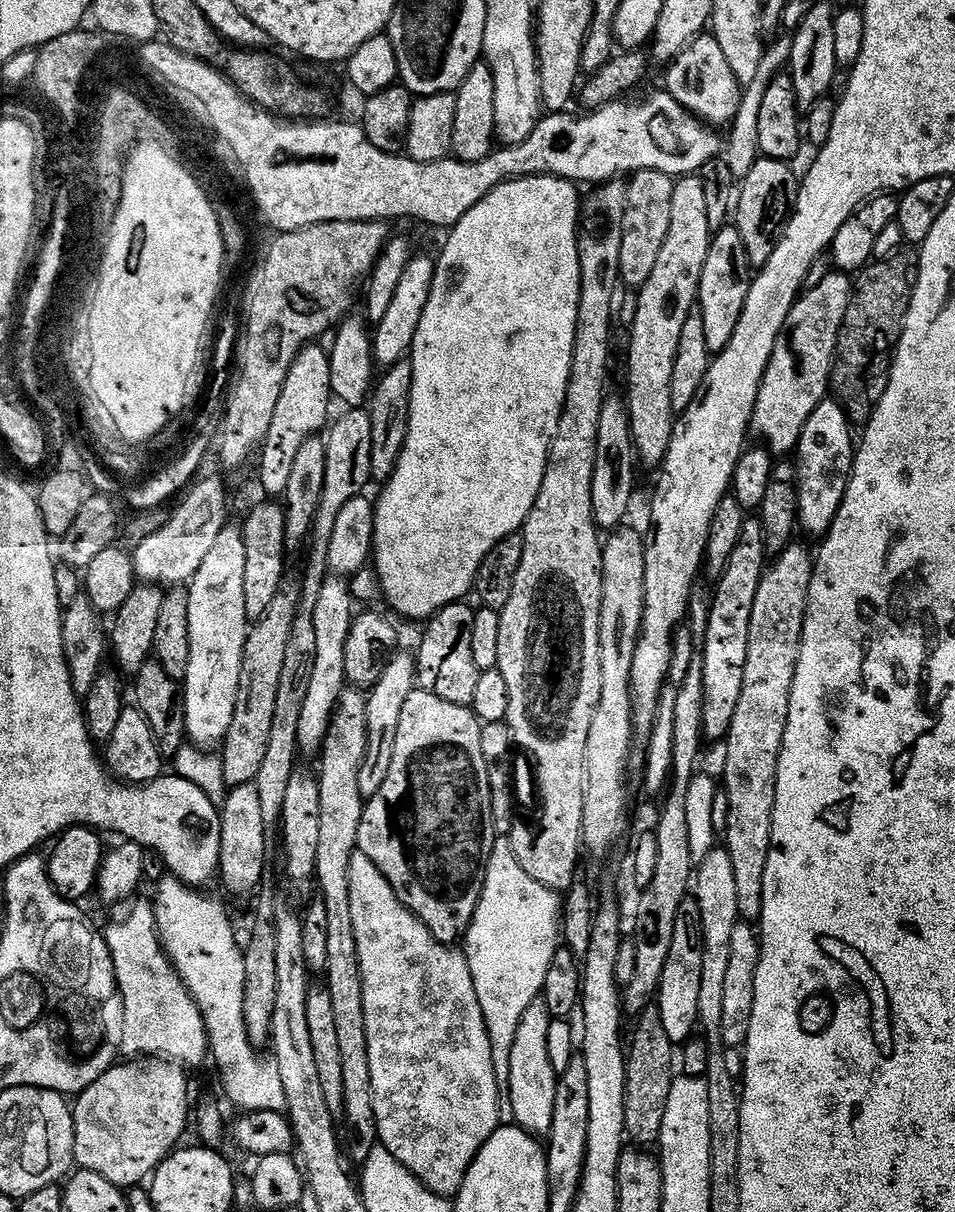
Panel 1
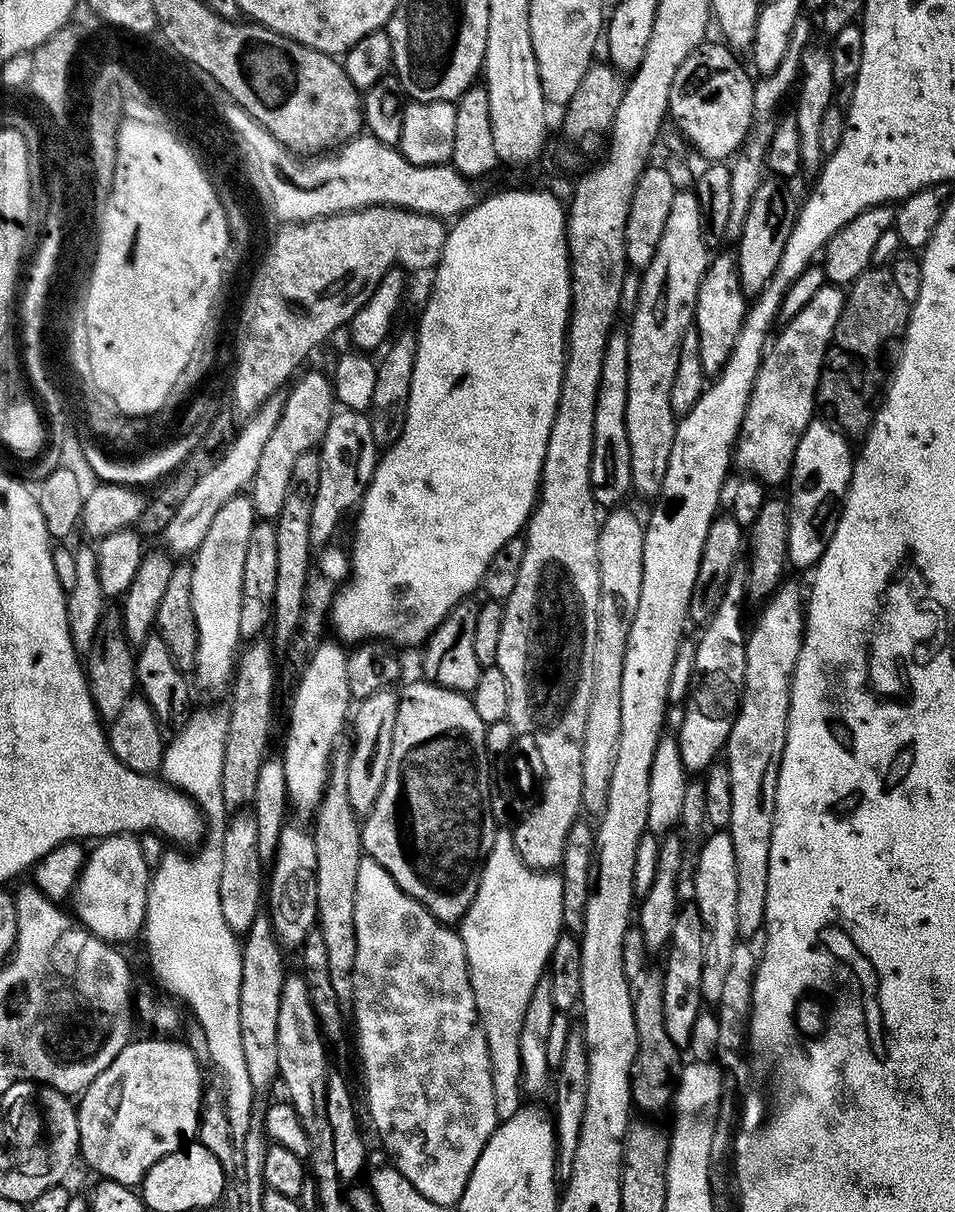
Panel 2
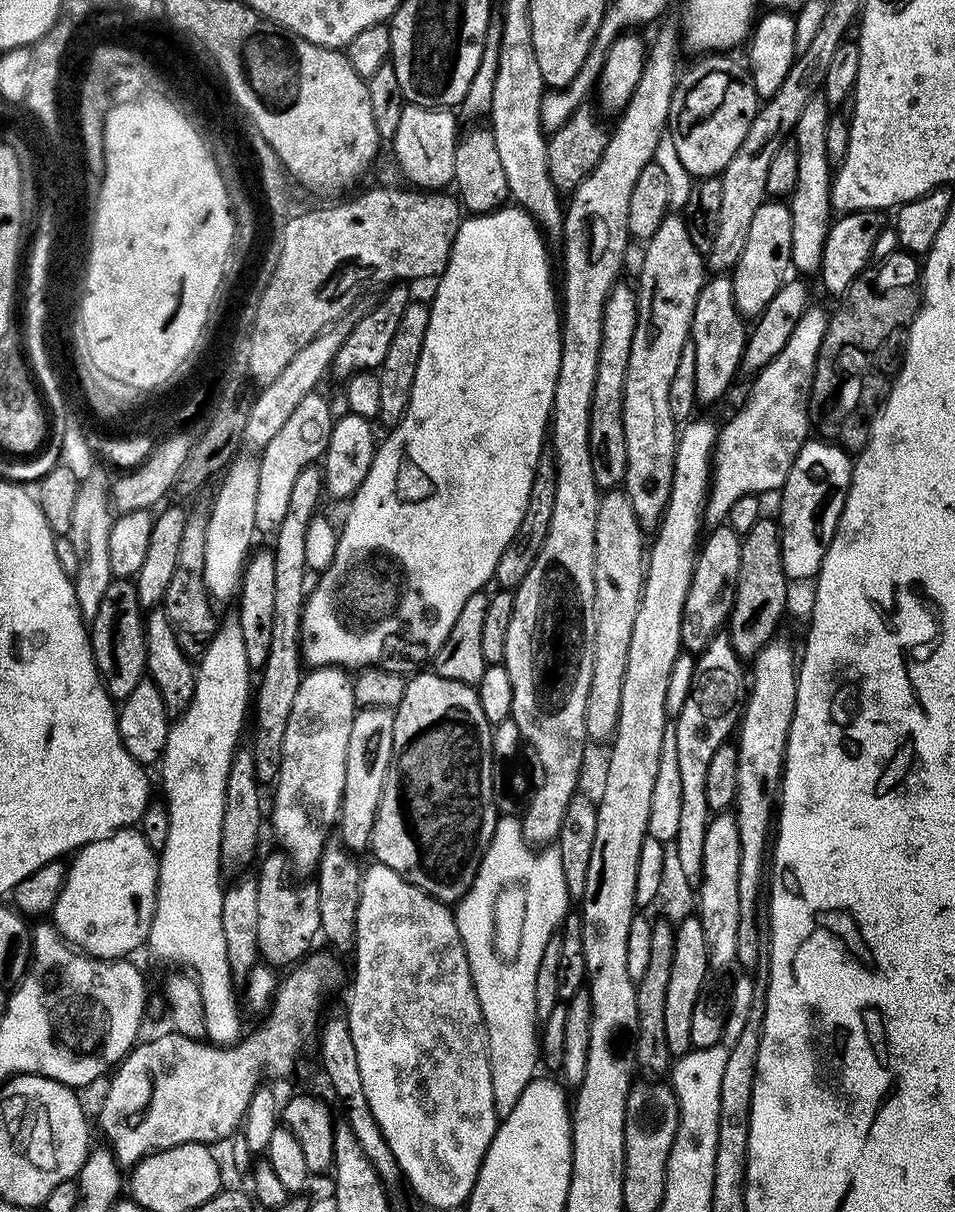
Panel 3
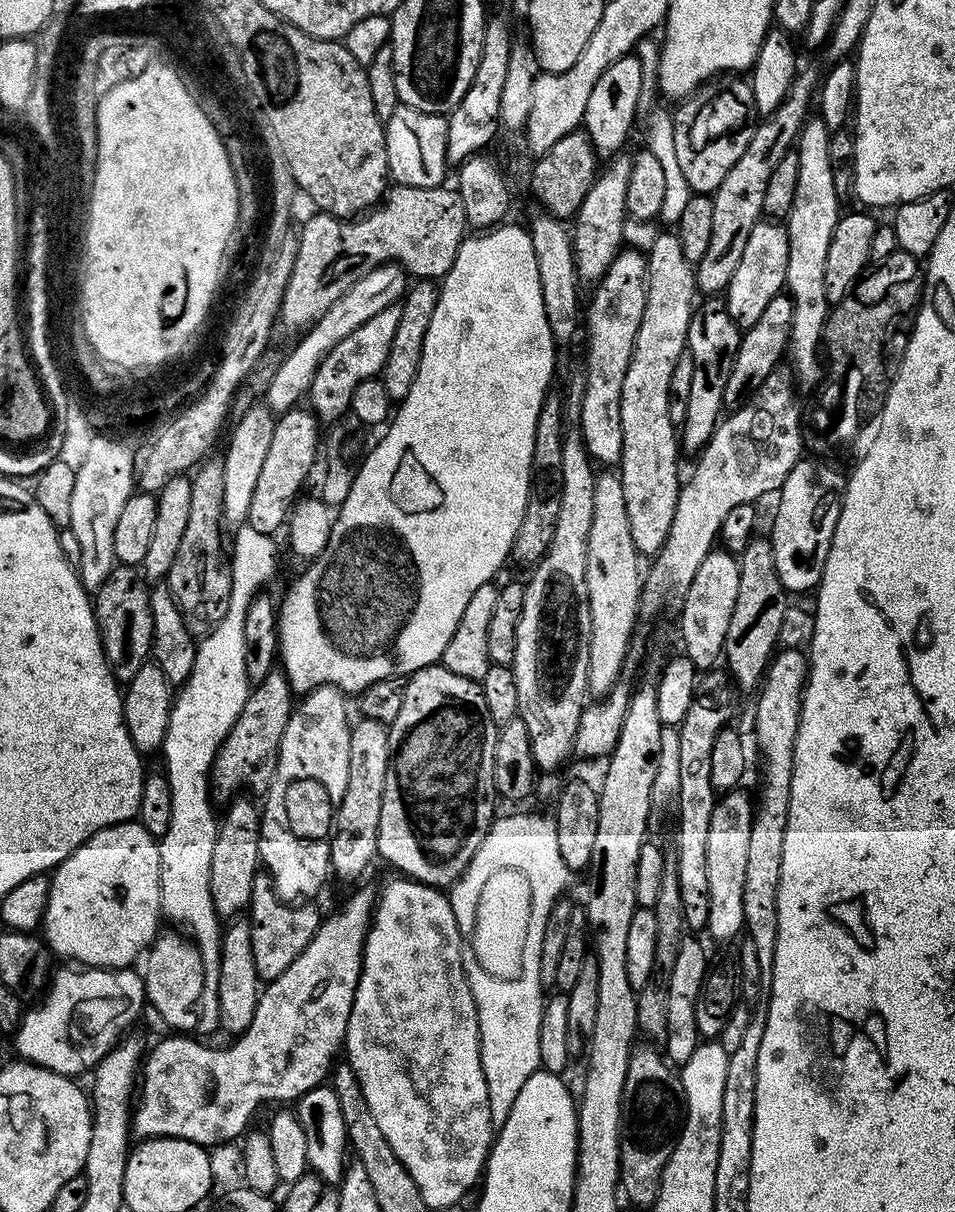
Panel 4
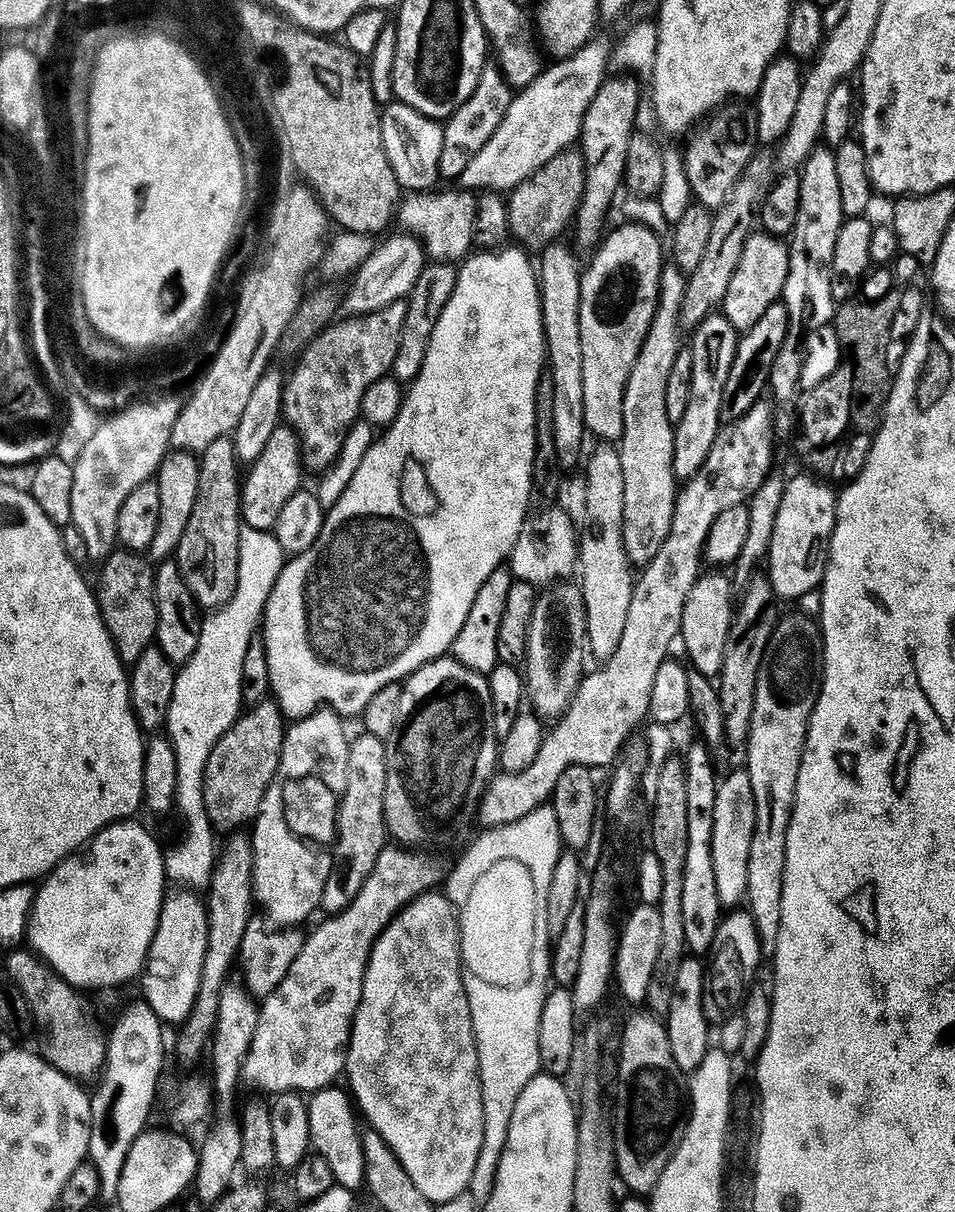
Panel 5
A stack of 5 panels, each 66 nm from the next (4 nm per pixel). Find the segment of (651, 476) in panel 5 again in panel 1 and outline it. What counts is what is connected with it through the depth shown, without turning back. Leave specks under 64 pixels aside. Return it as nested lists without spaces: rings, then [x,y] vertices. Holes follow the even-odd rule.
[[[699,174],[677,176],[670,190],[670,226],[666,238],[658,250],[658,258],[650,269],[646,282],[642,282],[636,292],[637,310],[628,336],[628,421],[632,431],[632,447],[639,463],[655,469],[664,460],[670,446],[670,434],[674,423],[674,413],[670,406],[670,373],[674,371],[674,354],[678,350],[678,338],[682,335],[682,322],[686,314],[696,304],[696,291],[702,274],[702,262],[706,262],[706,250],[710,246],[713,229],[707,226],[705,191]]]

